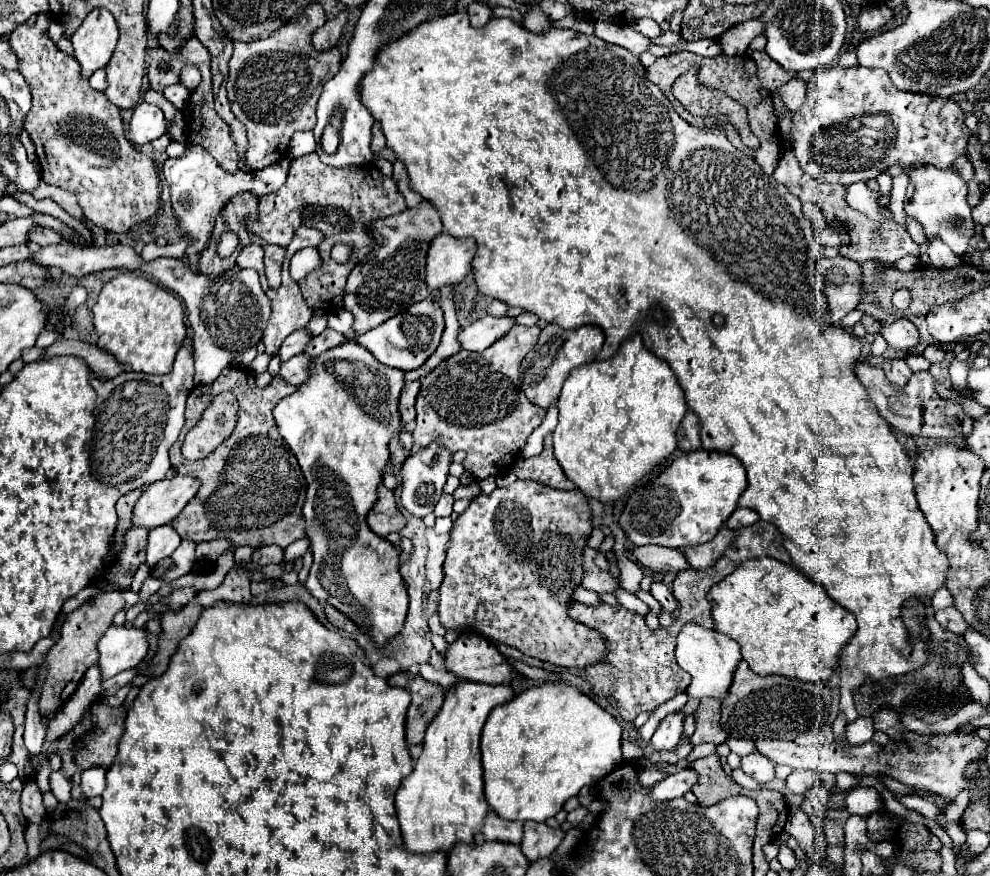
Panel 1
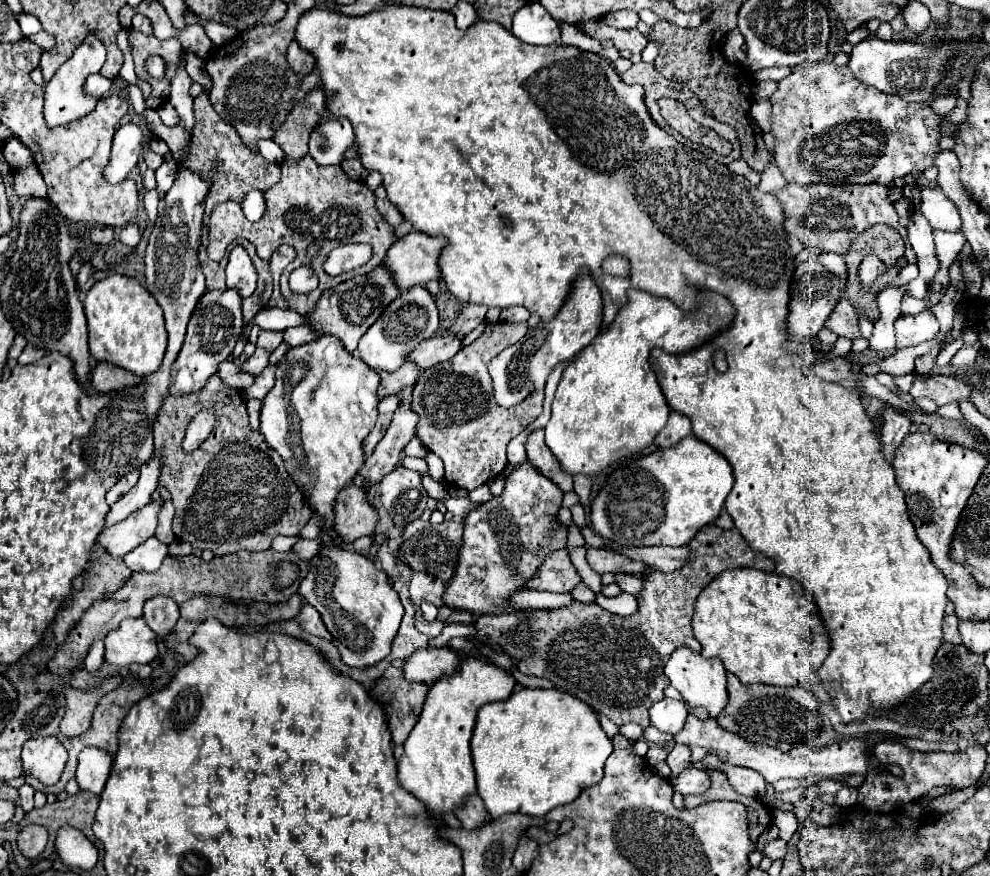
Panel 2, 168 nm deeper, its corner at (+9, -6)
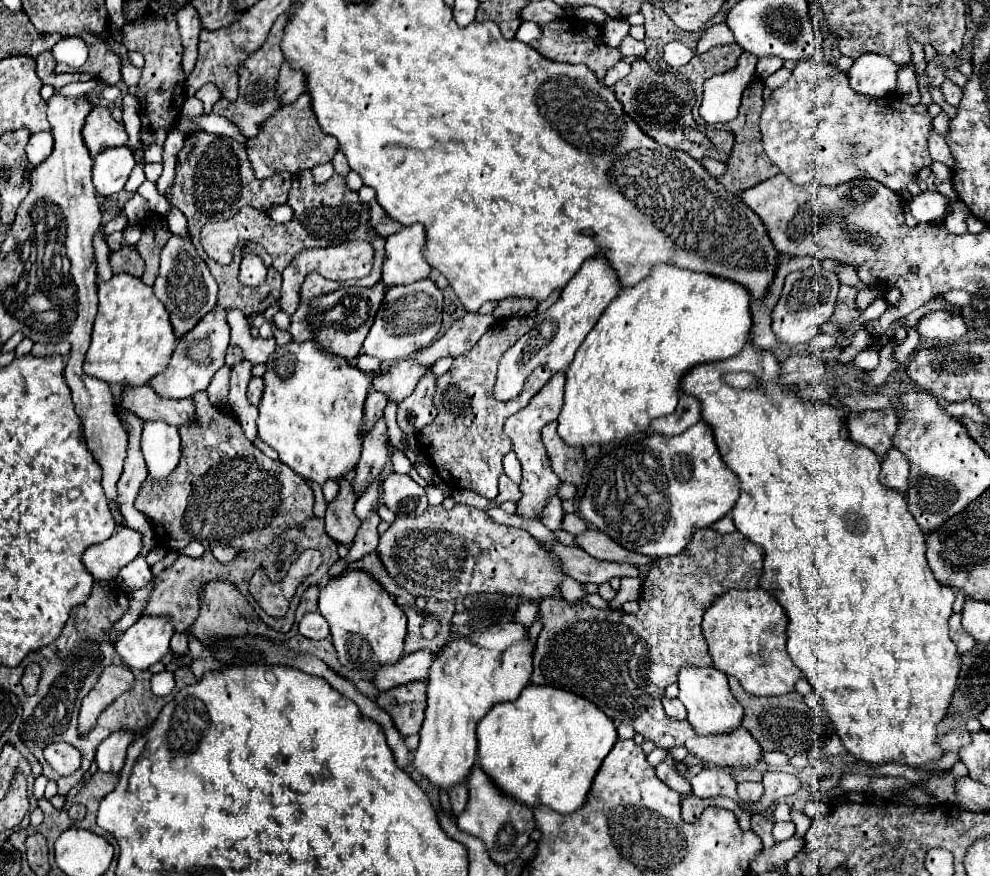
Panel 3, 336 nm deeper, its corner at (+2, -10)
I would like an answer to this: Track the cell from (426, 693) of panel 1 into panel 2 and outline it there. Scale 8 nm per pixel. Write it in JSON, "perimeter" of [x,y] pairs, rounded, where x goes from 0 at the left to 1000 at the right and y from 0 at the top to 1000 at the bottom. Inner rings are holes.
{"perimeter":[[[407,773],[381,775],[379,784],[375,787],[375,796],[383,800],[391,812],[399,850],[407,850],[419,830],[431,798],[431,789],[433,784],[429,780],[419,780]]]}

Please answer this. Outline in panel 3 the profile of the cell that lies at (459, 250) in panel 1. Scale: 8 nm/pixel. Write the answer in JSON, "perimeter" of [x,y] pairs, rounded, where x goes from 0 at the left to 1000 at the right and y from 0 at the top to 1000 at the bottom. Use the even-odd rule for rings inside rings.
{"perimeter":[[[424,255],[406,259],[402,266],[390,271],[384,321],[396,328],[412,325],[418,323],[420,318],[432,316],[434,305],[426,293],[426,282],[428,282],[428,259],[424,259]]]}

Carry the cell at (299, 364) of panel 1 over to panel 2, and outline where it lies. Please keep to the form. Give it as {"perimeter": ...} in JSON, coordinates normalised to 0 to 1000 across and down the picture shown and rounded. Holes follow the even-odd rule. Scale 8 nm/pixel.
{"perimeter":[[[272,417],[264,428],[260,428],[258,437],[256,437],[252,444],[247,444],[247,449],[249,449],[252,453],[268,455],[268,451],[270,451],[270,449],[276,444],[276,439],[278,439],[278,426],[280,426],[280,417]]]}

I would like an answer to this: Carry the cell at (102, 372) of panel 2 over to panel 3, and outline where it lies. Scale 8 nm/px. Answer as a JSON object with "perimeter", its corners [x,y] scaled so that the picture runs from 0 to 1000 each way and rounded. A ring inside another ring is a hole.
{"perimeter":[[[152,439],[125,442],[121,455],[123,455],[125,465],[129,465],[129,469],[133,469],[135,474],[139,474],[145,481],[162,478],[176,487],[184,487],[184,485],[192,485],[194,481],[200,478],[196,471],[198,465],[196,465],[194,455],[184,455],[184,458],[164,455],[154,446]]]}

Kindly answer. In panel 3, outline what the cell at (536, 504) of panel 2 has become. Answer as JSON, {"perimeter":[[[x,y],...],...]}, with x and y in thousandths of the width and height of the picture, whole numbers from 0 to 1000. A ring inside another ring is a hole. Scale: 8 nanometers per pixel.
{"perimeter":[[[560,426],[556,430],[556,435],[535,455],[535,460],[529,467],[525,467],[523,471],[519,471],[517,476],[513,476],[509,483],[509,494],[517,501],[517,513],[523,519],[523,526],[527,529],[527,551],[525,551],[527,570],[523,572],[523,588],[527,588],[527,590],[543,592],[552,572],[558,565],[562,565],[564,554],[566,554],[566,547],[558,538],[556,524],[554,524],[549,506],[545,501],[545,490],[552,483],[564,478],[568,462],[570,462],[570,437],[572,437],[572,428]]]}

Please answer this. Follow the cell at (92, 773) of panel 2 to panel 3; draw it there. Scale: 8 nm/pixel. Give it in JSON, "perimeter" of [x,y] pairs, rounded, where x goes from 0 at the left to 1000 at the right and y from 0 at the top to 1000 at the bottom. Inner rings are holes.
{"perimeter":[[[117,834],[117,839],[109,839],[97,857],[97,871],[101,880],[119,882],[127,869],[127,855],[137,846],[137,837],[133,834]]]}

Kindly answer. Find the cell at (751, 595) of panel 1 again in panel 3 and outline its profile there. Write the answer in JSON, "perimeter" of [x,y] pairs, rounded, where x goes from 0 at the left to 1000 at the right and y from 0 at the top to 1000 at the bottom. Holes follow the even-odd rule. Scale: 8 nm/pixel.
{"perimeter":[[[766,672],[735,675],[711,700],[709,723],[715,734],[715,743],[721,752],[721,761],[739,771],[760,793],[792,793],[802,789],[802,780],[810,773],[810,766],[800,757],[794,745],[794,700],[790,691],[778,677]]]}

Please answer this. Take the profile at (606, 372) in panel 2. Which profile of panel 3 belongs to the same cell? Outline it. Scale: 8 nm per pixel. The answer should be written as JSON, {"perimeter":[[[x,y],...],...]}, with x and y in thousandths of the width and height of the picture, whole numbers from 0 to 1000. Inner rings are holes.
{"perimeter":[[[675,300],[661,303],[653,318],[640,328],[630,328],[624,334],[584,396],[582,408],[572,424],[572,451],[564,476],[564,497],[574,508],[594,510],[598,506],[612,508],[616,503],[629,503],[640,494],[651,494],[659,478],[677,474],[683,467],[687,433],[699,419],[745,405],[758,389],[758,376],[758,334],[752,325]]]}

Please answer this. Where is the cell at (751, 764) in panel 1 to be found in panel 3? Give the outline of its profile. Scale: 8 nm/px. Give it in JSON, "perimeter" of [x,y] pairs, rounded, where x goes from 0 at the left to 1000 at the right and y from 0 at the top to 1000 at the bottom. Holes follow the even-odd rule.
{"perimeter":[[[745,894],[745,910],[756,917],[764,917],[770,910],[770,894]]]}

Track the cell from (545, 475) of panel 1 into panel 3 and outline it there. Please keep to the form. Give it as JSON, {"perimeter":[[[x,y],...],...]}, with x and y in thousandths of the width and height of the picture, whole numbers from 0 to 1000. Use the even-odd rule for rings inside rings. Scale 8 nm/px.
{"perimeter":[[[558,481],[547,490],[547,503],[549,503],[554,522],[558,526],[558,535],[566,545],[566,549],[586,554],[588,540],[590,540],[590,533],[592,533],[590,513],[572,508],[566,501],[566,497],[562,494],[562,487],[564,487],[564,483]]]}

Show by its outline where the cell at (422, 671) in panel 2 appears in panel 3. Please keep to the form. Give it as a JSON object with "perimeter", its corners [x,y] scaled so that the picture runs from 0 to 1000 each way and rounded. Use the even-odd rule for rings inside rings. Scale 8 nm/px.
{"perimeter":[[[432,741],[408,748],[404,757],[392,757],[380,764],[376,780],[380,782],[382,789],[392,789],[412,777],[430,777],[436,752],[440,752],[440,748]]]}

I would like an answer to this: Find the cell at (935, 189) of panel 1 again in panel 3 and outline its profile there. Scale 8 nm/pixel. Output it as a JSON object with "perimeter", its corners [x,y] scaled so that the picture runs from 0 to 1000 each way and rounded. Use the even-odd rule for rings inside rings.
{"perimeter":[[[968,229],[968,232],[964,234],[964,243],[958,245],[958,250],[954,252],[954,257],[956,257],[958,264],[962,264],[964,268],[972,268],[972,266],[978,264],[978,259],[976,259],[976,248],[978,248],[978,245],[980,245],[980,241]]]}

